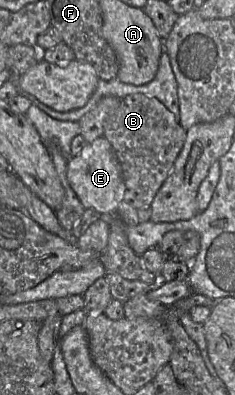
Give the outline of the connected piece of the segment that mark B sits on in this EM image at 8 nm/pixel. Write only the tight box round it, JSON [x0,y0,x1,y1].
[103,93,186,210]

